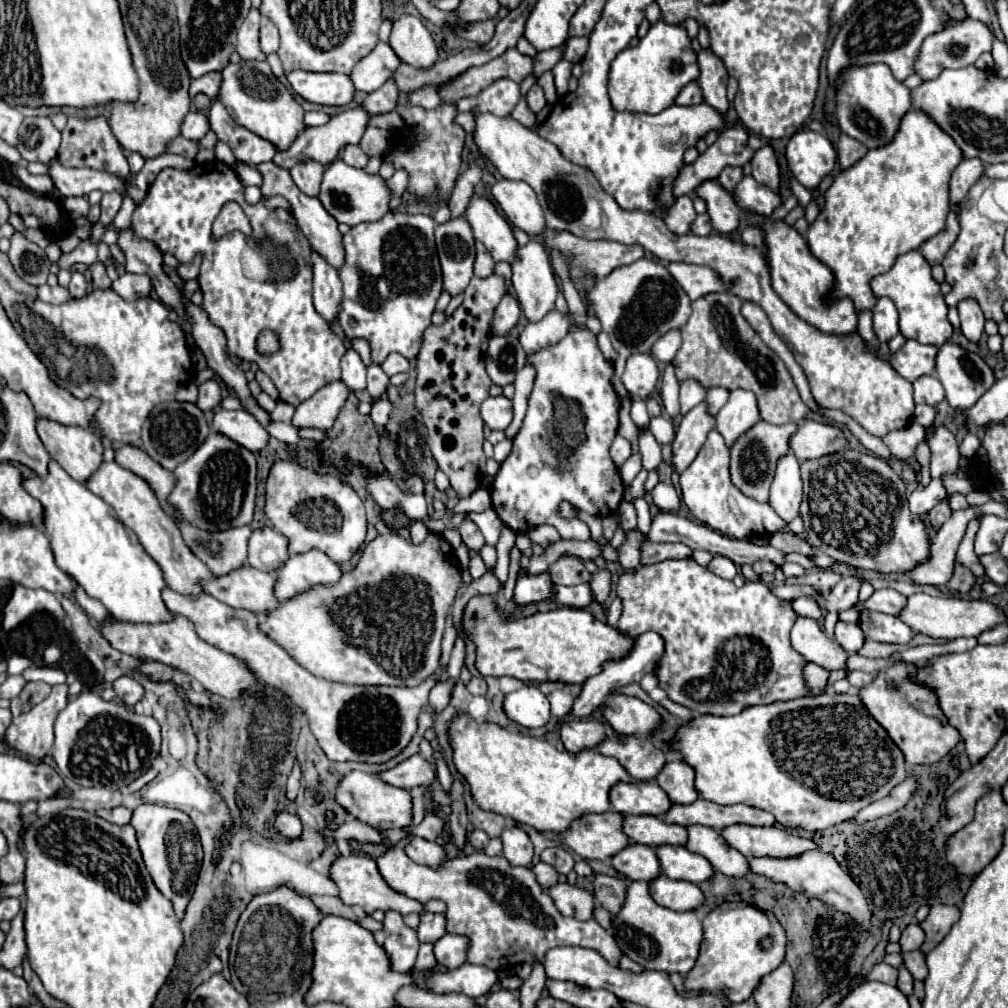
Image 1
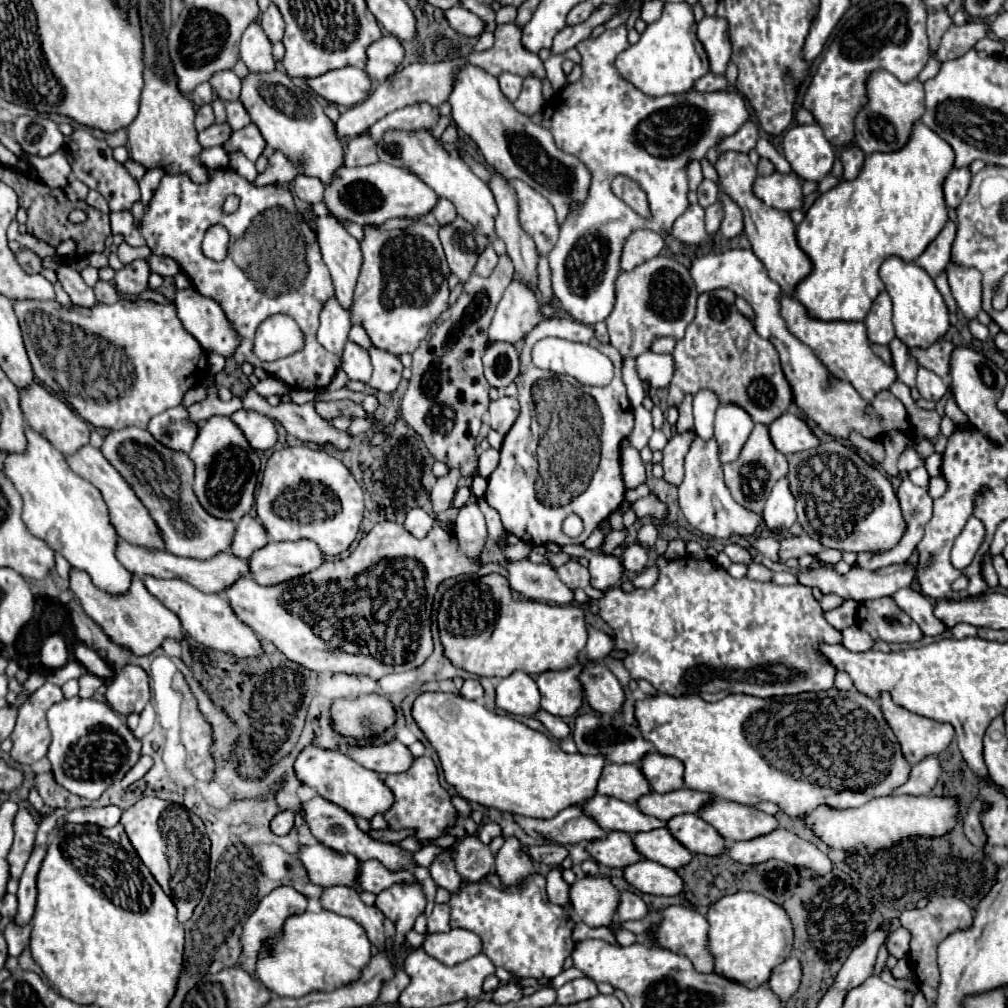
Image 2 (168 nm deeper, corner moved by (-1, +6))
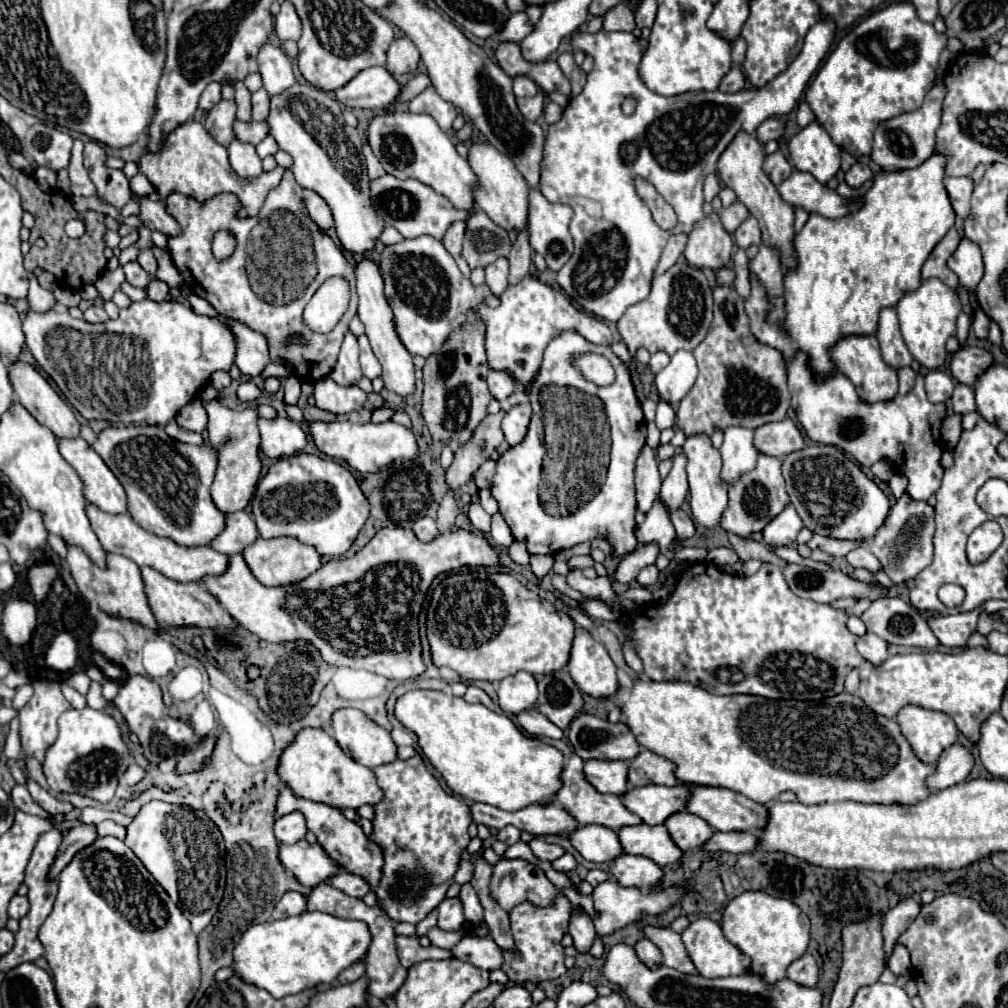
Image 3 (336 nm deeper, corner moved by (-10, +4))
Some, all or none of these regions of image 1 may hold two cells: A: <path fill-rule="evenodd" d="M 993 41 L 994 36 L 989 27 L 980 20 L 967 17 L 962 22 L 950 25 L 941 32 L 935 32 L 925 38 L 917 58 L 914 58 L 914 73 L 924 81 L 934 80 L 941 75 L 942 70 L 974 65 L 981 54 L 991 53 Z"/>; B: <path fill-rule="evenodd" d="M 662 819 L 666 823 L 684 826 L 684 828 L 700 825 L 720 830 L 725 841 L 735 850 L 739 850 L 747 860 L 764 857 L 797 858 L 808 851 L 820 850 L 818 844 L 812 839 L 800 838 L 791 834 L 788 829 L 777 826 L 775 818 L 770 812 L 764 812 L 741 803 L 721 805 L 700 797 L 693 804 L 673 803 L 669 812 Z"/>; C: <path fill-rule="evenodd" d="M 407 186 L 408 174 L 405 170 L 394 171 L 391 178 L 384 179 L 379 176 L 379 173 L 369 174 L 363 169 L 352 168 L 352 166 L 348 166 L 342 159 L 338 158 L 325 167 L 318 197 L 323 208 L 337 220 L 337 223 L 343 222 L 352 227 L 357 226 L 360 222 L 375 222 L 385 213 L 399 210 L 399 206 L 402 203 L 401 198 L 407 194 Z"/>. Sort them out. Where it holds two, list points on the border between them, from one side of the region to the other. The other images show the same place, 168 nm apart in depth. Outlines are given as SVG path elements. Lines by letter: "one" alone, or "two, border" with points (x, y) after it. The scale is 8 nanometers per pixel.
A: one
B: two, border (776, 825), (734, 824), (727, 825), (720, 830)
C: two, border (386, 179), (385, 185), (390, 191), (388, 201), (390, 210)

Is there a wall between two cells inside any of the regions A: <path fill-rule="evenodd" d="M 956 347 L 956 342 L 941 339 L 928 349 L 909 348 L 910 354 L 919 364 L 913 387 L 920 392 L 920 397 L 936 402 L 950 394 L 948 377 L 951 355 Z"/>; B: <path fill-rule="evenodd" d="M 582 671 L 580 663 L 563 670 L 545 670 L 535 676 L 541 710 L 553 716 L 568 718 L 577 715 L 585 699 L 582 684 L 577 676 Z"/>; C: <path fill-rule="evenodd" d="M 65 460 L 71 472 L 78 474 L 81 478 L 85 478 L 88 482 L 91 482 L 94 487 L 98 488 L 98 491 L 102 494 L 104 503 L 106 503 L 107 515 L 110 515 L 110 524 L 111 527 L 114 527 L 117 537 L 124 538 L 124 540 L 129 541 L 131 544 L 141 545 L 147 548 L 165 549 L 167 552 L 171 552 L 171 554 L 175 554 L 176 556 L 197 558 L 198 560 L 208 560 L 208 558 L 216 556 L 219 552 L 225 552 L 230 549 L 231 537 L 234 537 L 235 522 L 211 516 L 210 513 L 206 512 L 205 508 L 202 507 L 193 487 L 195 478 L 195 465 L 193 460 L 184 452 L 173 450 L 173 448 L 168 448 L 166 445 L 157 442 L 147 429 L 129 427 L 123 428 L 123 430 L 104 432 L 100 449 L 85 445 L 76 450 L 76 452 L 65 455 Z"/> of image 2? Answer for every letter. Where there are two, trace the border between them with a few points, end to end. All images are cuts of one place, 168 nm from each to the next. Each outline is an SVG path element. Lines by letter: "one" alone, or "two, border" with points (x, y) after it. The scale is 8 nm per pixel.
A: two, border (919, 367), (931, 369), (947, 380)
B: one
C: two, border (100, 449), (99, 451), (103, 457), (125, 481), (146, 509), (159, 531), (165, 548)

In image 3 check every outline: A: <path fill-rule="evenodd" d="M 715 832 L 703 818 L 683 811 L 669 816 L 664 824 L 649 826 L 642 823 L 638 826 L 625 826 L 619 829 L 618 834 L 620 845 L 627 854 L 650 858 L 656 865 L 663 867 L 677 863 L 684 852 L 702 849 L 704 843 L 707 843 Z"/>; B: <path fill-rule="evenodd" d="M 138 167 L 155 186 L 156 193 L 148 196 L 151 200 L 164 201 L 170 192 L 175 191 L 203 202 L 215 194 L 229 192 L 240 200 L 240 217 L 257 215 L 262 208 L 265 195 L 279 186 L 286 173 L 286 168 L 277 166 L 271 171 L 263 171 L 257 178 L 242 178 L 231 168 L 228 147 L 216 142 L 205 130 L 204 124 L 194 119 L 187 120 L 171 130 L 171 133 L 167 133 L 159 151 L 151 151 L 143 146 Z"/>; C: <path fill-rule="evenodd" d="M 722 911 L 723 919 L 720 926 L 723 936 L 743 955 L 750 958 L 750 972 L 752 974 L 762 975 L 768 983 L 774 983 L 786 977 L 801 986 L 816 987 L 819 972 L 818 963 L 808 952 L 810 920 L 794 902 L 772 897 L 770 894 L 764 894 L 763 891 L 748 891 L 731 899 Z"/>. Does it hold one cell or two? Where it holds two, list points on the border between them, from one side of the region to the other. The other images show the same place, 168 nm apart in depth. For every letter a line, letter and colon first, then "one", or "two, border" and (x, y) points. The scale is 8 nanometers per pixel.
A: two, border (663, 825), (666, 827), (671, 840), (683, 853)
B: one
C: two, border (807, 951), (797, 957), (786, 968), (786, 976)

